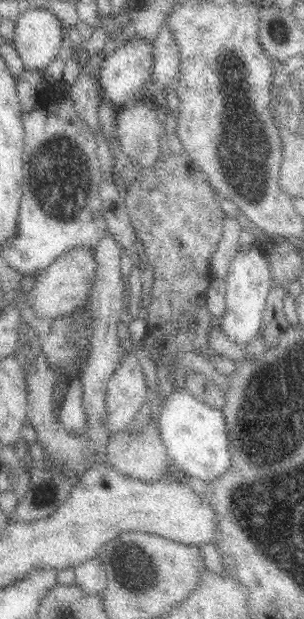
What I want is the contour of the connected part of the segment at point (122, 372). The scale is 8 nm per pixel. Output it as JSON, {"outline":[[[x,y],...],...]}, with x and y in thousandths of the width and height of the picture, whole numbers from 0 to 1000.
{"outline":[[[444,569],[401,578],[385,603],[365,609],[352,630],[352,687],[359,701],[428,685],[444,669],[487,649],[490,617],[470,604]]]}

